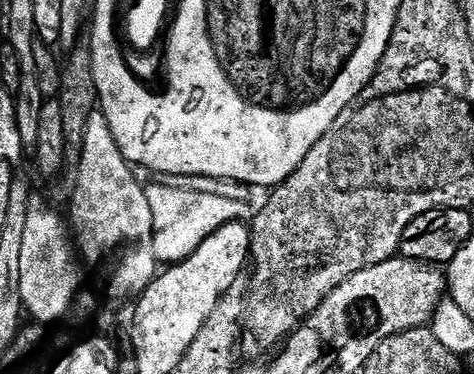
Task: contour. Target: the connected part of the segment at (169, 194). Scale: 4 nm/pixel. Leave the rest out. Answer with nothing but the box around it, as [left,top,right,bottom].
[147,184,253,264]

